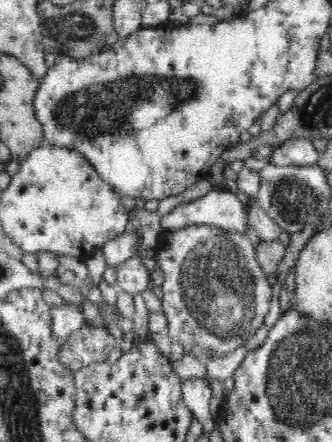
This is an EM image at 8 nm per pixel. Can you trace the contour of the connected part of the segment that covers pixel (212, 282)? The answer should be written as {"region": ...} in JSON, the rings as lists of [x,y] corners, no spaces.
{"region":[[[186,223],[162,230],[156,246],[152,248],[164,275],[161,309],[168,321],[168,334],[173,341],[179,342],[203,362],[220,358],[237,348],[243,349],[245,338],[262,325],[272,296],[267,275],[258,261],[257,247],[245,242],[244,235],[238,232],[204,223]]]}

